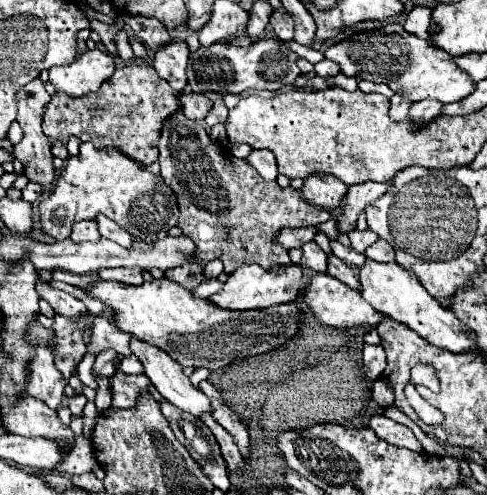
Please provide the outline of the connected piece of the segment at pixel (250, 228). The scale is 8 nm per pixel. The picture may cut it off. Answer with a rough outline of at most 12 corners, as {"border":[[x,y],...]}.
{"border":[[182,112],[162,180],[196,264],[292,266],[282,228],[334,216],[266,182]]}

